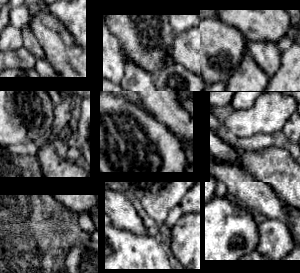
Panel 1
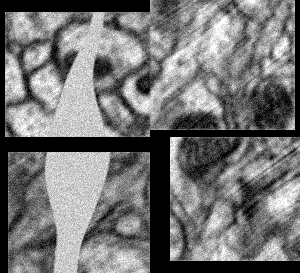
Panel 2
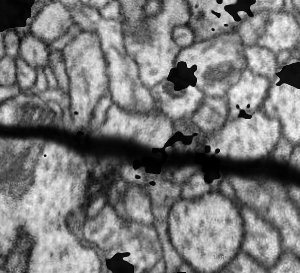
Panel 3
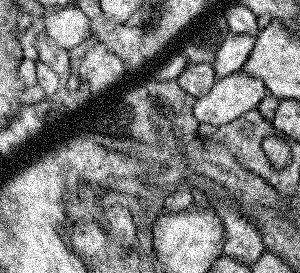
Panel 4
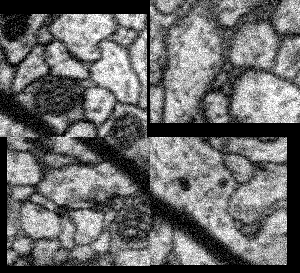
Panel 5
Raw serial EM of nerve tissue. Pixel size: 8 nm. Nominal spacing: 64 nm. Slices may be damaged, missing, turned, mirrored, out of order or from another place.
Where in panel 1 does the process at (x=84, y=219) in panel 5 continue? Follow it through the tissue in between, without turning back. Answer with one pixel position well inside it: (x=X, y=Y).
(x=10, y=38)

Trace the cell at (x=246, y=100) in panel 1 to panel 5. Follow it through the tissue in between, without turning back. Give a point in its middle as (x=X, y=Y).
(x=64, y=64)

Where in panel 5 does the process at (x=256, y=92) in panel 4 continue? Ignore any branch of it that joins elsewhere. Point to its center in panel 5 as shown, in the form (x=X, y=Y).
(x=113, y=70)

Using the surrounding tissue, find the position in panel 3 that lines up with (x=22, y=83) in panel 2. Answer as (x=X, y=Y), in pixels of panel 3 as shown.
(x=272, y=92)

